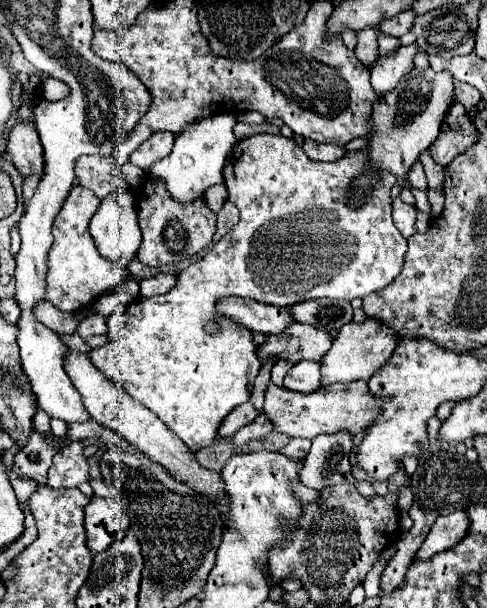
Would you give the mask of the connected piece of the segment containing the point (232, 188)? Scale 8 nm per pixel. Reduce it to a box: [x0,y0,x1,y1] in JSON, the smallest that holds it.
[89,134,407,450]

